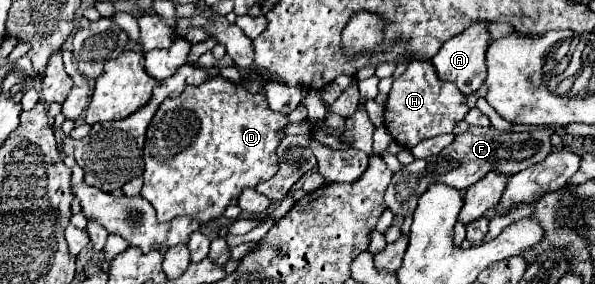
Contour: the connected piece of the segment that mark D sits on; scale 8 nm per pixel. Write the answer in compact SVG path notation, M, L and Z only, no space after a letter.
M221 75L209 79L201 87L185 87L175 99L165 99L153 115L145 133L145 171L141 197L157 211L157 221L165 223L177 215L197 219L201 225L221 217L229 205L235 205L245 187L257 187L277 171L277 147L283 139L283 129L289 119L275 113L265 103L263 93L249 93L243 85L225 81Z

